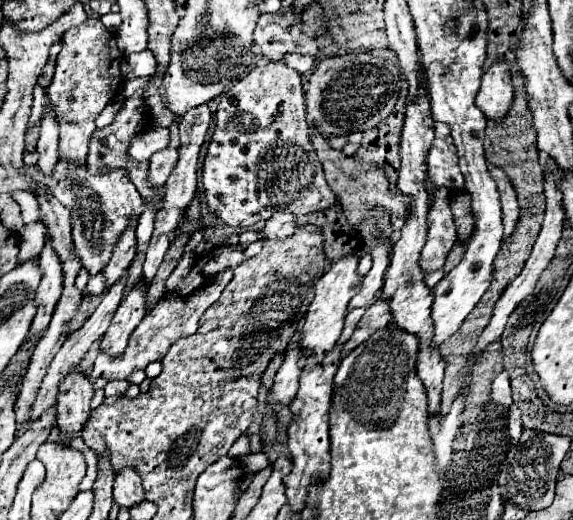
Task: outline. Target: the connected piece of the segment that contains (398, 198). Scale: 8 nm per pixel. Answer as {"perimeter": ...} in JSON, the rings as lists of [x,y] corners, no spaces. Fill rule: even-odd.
{"perimeter":[[[312,130],[312,146],[314,146],[314,150],[316,150],[316,154],[318,154],[318,158],[324,166],[326,180],[330,182],[330,188],[334,190],[336,198],[340,200],[344,210],[348,212],[348,218],[350,218],[352,226],[356,226],[364,218],[366,208],[374,208],[374,206],[384,208],[388,212],[394,230],[400,230],[404,226],[404,220],[406,220],[406,216],[410,212],[410,206],[412,206],[412,198],[404,196],[404,194],[390,194],[388,178],[378,166],[356,162],[350,156],[344,156],[342,150],[332,150],[328,146],[328,138],[324,138],[318,130]],[[352,178],[356,178],[356,180],[352,180]]]}

